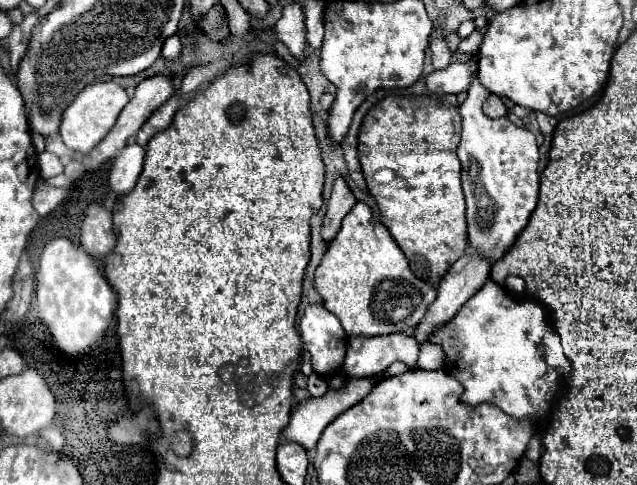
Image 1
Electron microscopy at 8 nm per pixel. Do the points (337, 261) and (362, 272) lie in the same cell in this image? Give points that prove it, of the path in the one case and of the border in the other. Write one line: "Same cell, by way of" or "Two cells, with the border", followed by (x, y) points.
Same cell, by way of (351, 266)

